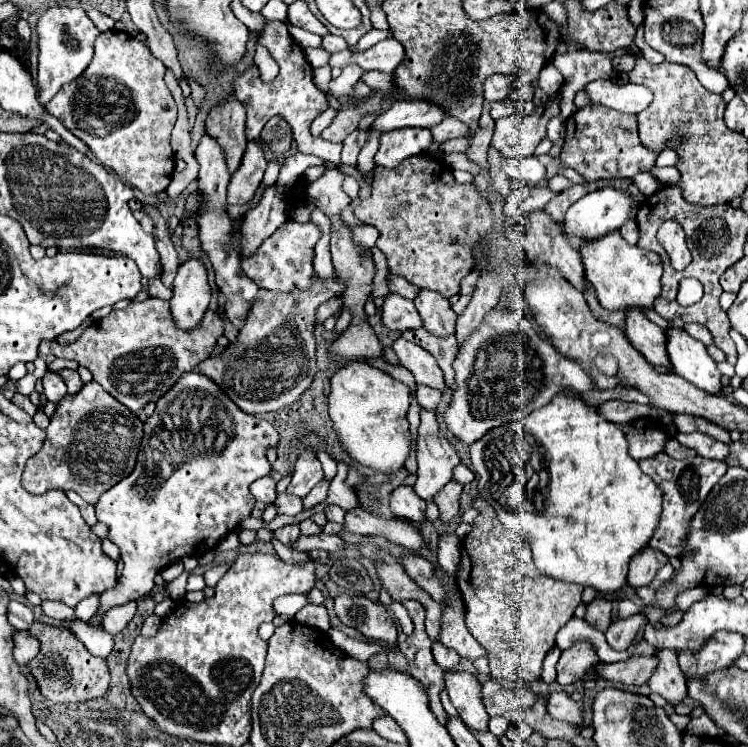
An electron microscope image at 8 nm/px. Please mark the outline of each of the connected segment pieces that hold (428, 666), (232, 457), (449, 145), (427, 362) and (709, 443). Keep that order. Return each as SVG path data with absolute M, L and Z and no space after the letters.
M414 599L402 601L402 605L406 607L406 611L412 617L412 623L414 623L414 633L400 645L400 651L408 659L408 671L406 673L410 677L414 677L420 685L424 685L424 689L428 693L430 711L446 727L448 715L442 709L442 703L440 703L440 697L438 697L440 691L444 689L444 679L442 679L440 667L436 665L436 661L432 657L432 639L424 631L424 613L426 611Z
M198 369L182 373L180 381L176 381L174 387L156 401L154 413L144 421L144 437L134 471L110 491L102 493L96 503L98 521L110 527L108 539L120 547L124 571L118 585L100 595L98 613L90 617L88 625L102 627L100 619L108 609L146 597L152 591L154 577L160 569L186 555L204 555L234 531L242 519L250 517L256 499L248 487L258 477L270 473L266 451L276 447L278 439L280 433L272 423L238 409L238 405L230 401L230 397L210 377L202 375Z
M452 139L452 141L446 141L442 145L442 151L456 151L456 153L466 153L468 151L468 139Z
M400 337L394 343L394 351L396 351L402 367L406 367L414 375L418 385L426 385L426 387L432 387L438 391L446 389L442 369L438 367L436 359L426 349Z
M678 433L676 437L684 447L694 449L700 457L724 461L730 455L730 449L726 443L720 443L720 441L716 441L704 433Z

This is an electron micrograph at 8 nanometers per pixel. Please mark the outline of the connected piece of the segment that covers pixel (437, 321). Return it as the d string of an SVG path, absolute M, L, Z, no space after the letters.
M422 289L418 297L414 299L416 309L424 321L424 329L430 331L432 335L438 337L448 337L454 335L456 331L456 313L452 311L451 305L455 304L459 296L453 296L448 299L442 297L436 291Z

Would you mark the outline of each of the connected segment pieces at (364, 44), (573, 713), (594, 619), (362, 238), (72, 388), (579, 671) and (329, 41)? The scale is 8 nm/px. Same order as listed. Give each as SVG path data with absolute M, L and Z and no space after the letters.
M372 29L372 31L368 31L360 41L358 41L358 45L356 47L352 47L350 51L352 53L360 53L360 51L366 51L366 49L370 49L372 45L376 45L378 41L382 41L384 37L388 37L390 33L380 33L378 29Z
M552 693L550 701L548 701L548 713L554 719L566 721L566 723L570 723L574 727L580 727L584 723L582 701L570 699L568 693Z
M594 599L592 605L588 605L584 619L592 627L596 627L598 631L606 633L606 629L612 623L612 601L608 601L608 599Z
M350 225L350 229L352 229L352 241L354 241L354 245L358 243L360 249L364 247L364 251L366 249L370 249L370 251L374 249L374 243L378 239L376 227L372 227L372 225Z
M66 369L66 371L60 371L60 375L64 377L64 383L66 383L66 387L68 387L68 393L76 393L76 391L80 391L82 389L82 379L80 379L80 375L76 373L76 371L72 371L72 369Z
M580 641L560 655L556 663L556 671L558 671L556 681L560 685L574 685L576 681L580 681L586 675L586 671L596 661L598 661L598 655L592 649L592 645L586 641Z
M326 35L324 41L322 41L322 47L324 47L328 53L336 53L336 51L348 49L348 43L346 43L344 37L338 37L338 35Z

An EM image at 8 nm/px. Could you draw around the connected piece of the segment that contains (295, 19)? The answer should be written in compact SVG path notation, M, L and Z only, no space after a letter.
M298 1L292 7L288 7L288 21L296 27L302 27L302 29L316 33L316 35L322 35L322 37L328 33L328 29L312 15L312 11L306 7L304 1Z

